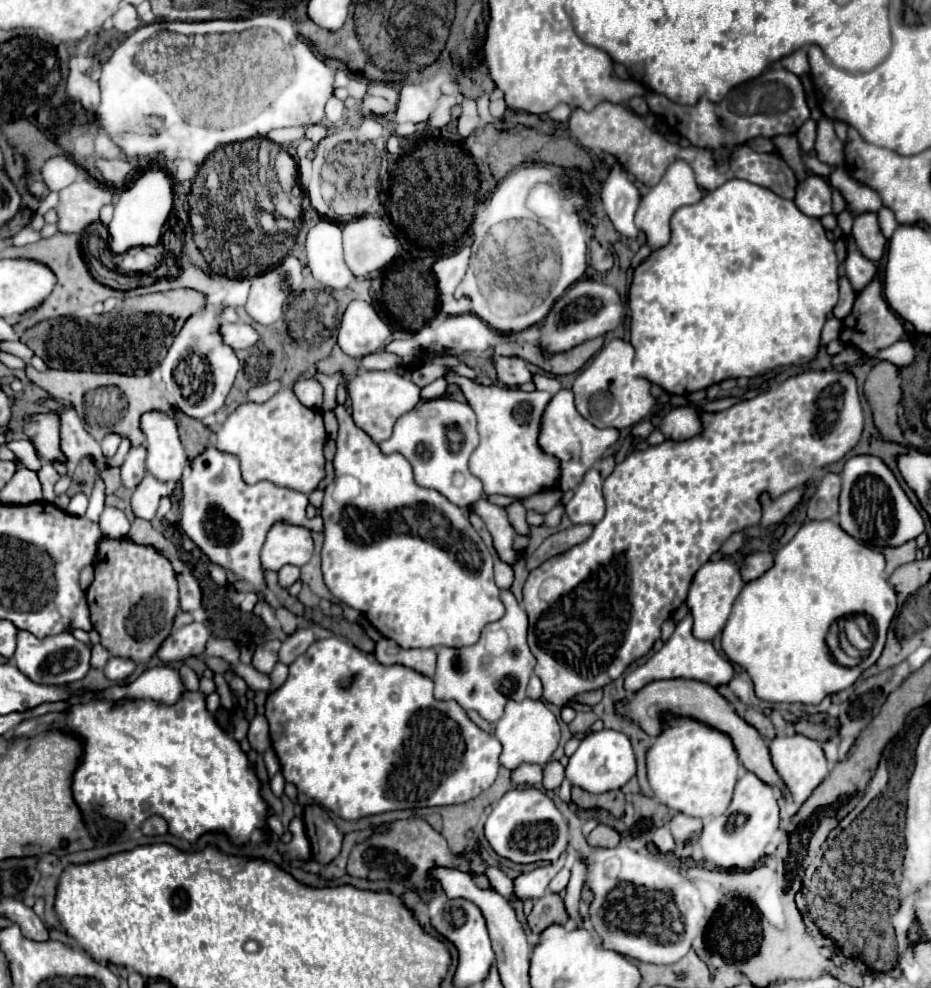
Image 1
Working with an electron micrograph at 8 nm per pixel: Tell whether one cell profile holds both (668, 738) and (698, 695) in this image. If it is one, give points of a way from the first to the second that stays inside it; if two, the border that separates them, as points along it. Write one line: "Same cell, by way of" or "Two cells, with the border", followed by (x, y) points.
Two cells, with the border (654, 738), (661, 732), (662, 716), (669, 712), (701, 721), (701, 723), (713, 727), (713, 729), (726, 733), (733, 742)

